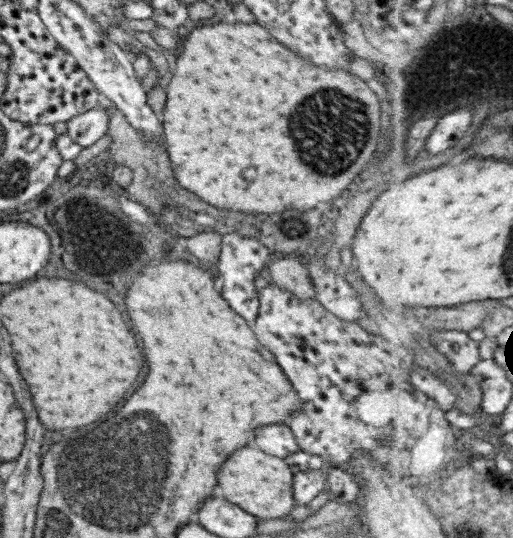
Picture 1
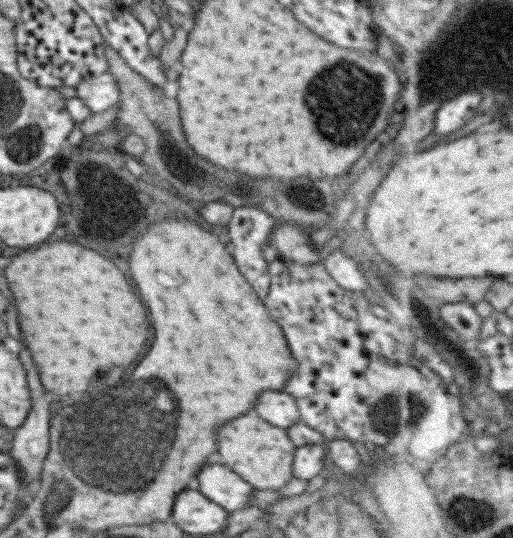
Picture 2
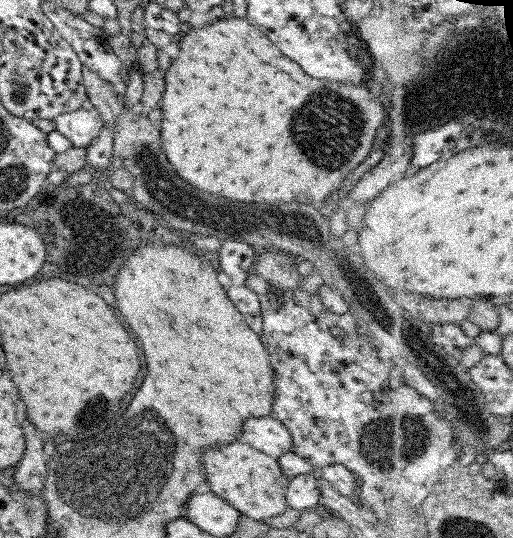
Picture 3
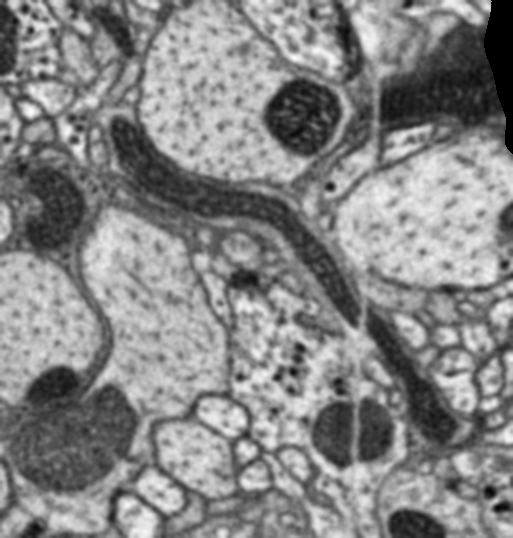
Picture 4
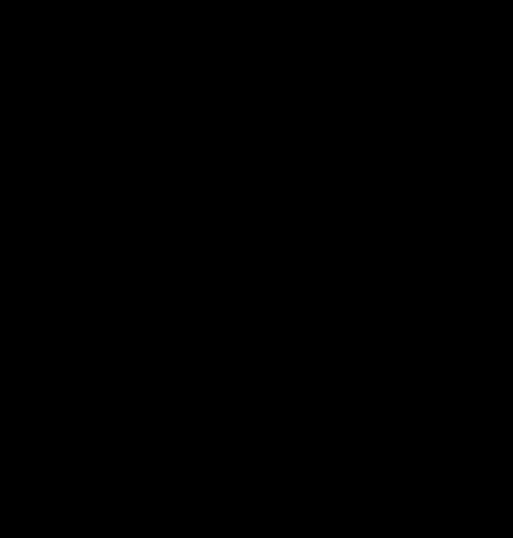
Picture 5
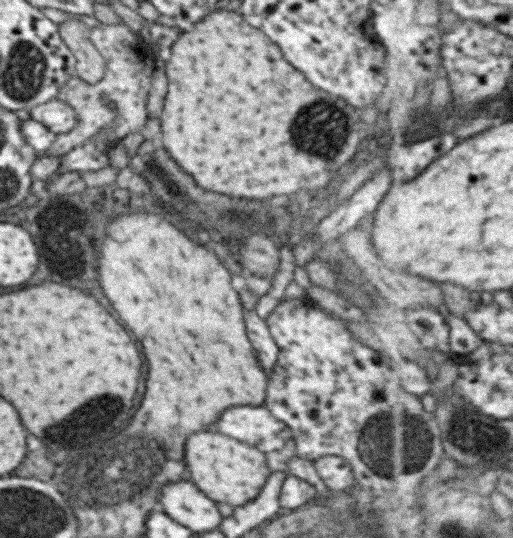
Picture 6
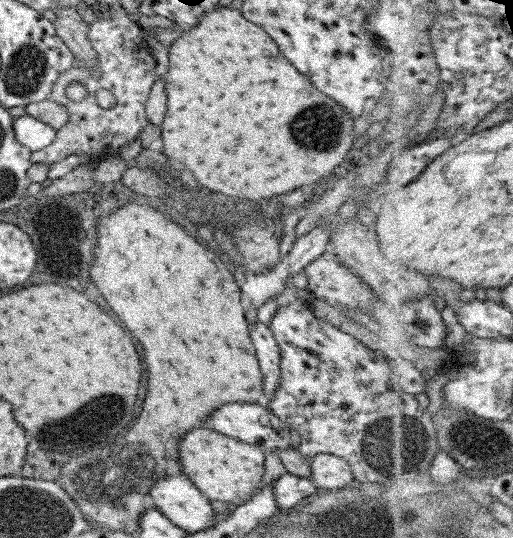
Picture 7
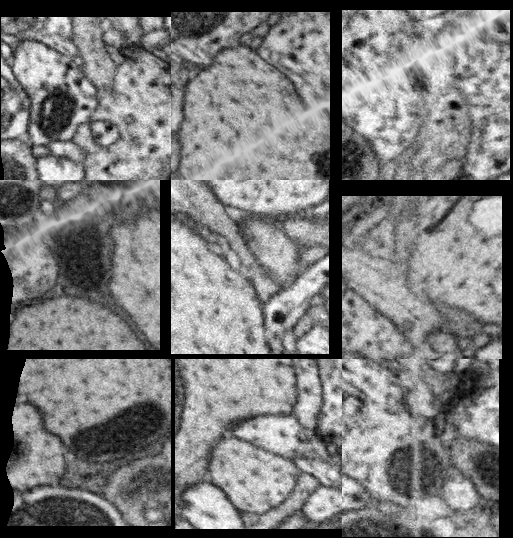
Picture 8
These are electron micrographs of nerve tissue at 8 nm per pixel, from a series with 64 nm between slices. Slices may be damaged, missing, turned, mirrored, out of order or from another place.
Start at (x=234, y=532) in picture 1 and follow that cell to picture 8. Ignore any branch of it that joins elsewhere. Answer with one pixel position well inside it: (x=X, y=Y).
(x=207, y=508)

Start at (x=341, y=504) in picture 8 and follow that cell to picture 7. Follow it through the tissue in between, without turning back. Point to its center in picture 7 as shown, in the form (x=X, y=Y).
(x=288, y=490)

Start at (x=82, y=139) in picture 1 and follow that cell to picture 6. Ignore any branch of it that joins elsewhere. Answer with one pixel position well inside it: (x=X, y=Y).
(x=59, y=118)

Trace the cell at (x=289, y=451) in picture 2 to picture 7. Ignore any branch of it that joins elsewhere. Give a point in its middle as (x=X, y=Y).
(x=223, y=470)

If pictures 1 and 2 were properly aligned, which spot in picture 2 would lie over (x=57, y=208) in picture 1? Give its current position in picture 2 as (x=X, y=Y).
(x=70, y=172)

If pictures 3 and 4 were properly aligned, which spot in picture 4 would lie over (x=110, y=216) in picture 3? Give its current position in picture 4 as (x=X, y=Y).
(x=82, y=189)

